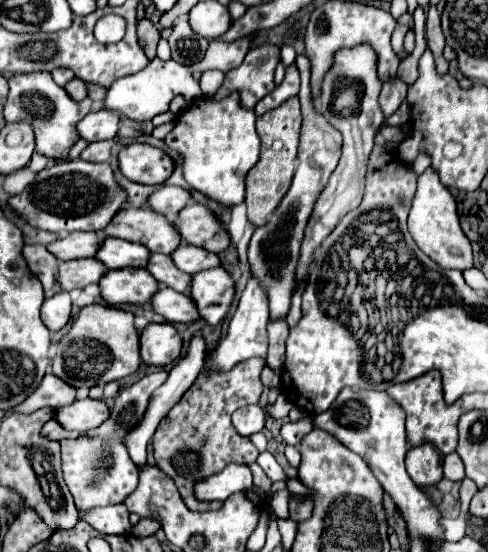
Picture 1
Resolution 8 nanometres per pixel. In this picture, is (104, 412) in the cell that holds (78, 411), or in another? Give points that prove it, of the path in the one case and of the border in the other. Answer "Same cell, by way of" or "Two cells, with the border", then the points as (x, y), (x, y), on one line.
Same cell, by way of (92, 413)

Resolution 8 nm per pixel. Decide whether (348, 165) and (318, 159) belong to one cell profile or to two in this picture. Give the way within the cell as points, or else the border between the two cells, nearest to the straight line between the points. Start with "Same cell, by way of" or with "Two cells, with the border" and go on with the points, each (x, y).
Two cells, with the border (316, 199), (320, 196), (324, 185), (327, 185), (331, 174), (335, 171), (343, 149), (342, 135), (328, 121)

